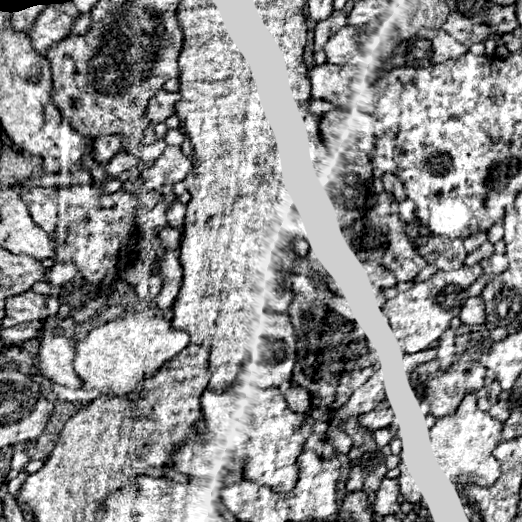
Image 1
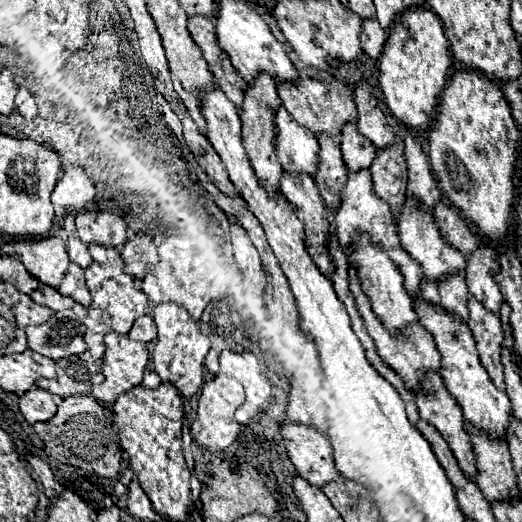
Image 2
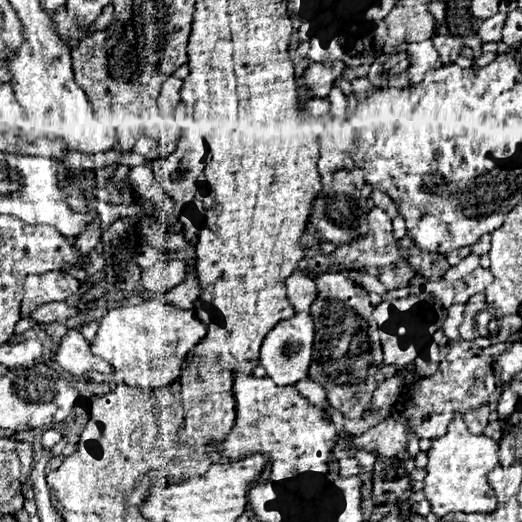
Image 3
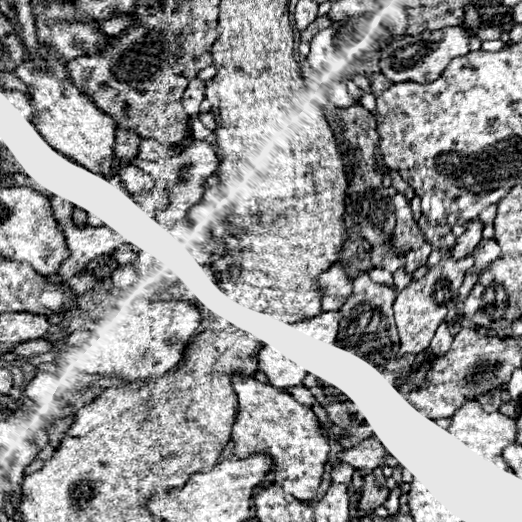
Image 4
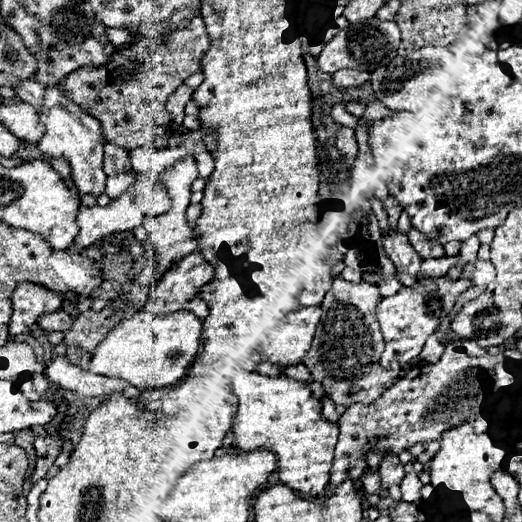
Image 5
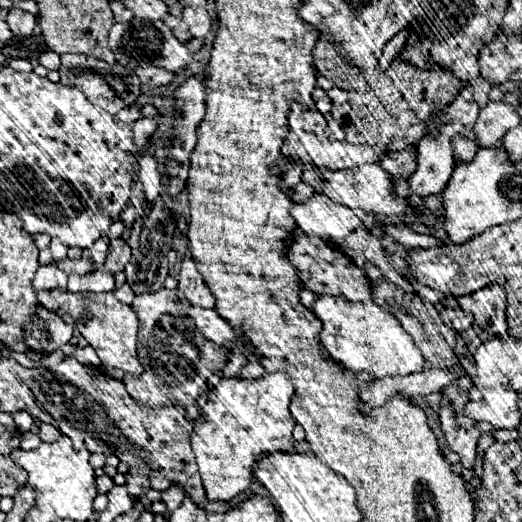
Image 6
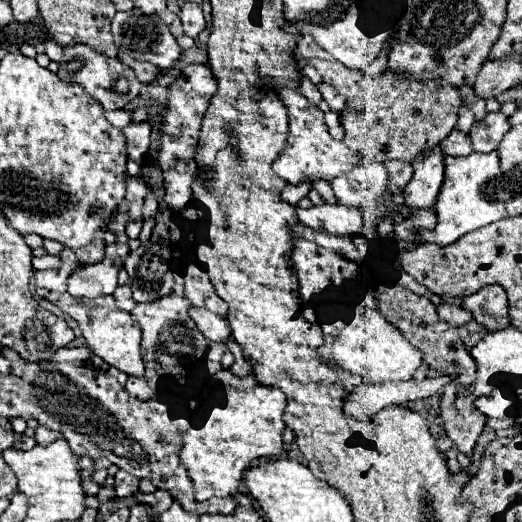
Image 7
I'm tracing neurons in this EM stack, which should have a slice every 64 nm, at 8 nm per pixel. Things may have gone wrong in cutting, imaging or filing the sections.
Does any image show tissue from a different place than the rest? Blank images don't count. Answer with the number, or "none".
2

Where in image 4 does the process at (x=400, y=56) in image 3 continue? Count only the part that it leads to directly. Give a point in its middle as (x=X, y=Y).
(x=419, y=59)

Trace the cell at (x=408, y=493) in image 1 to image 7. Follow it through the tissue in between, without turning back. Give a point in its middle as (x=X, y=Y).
(x=48, y=476)

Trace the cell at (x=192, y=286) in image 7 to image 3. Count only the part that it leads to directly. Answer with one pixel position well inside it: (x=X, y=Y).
(x=301, y=291)

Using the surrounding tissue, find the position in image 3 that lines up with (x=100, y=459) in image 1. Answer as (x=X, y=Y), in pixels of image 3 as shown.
(x=130, y=441)

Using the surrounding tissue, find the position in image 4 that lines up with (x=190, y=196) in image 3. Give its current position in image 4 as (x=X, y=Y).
(x=192, y=196)

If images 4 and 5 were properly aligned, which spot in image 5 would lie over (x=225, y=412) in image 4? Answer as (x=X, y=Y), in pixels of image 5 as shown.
(x=221, y=409)

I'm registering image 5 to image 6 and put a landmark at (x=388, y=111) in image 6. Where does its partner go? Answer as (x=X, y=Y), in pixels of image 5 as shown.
(x=132, y=116)

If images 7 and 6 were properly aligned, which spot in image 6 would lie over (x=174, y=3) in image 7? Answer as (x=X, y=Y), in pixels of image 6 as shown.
(x=172, y=8)

